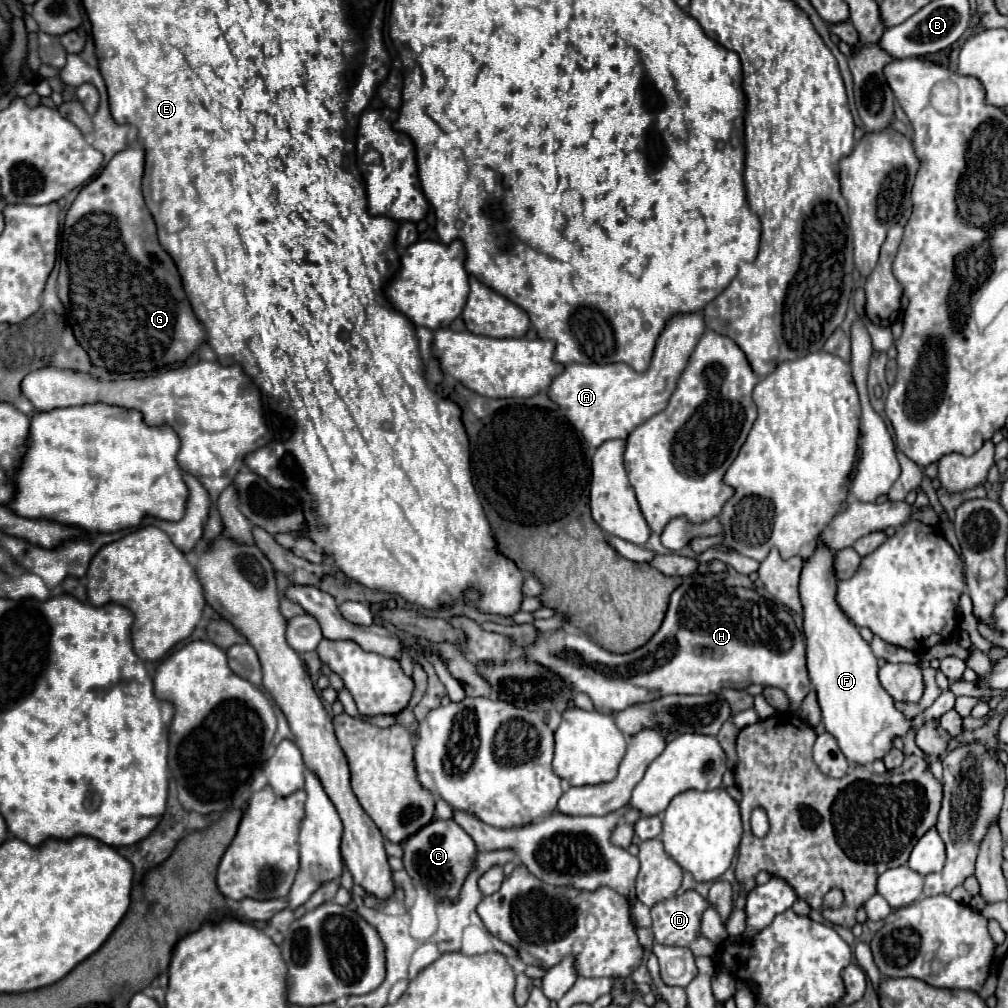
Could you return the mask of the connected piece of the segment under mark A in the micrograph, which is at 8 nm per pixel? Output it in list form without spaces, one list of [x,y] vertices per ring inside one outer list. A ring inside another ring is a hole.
[[[700,313],[672,315],[656,341],[646,371],[638,373],[626,363],[570,363],[566,365],[566,371],[552,381],[548,395],[562,407],[568,421],[582,433],[588,445],[598,447],[608,439],[626,439],[638,425],[666,409],[666,403],[670,401],[670,395],[674,393],[676,383],[704,331],[706,325]]]

